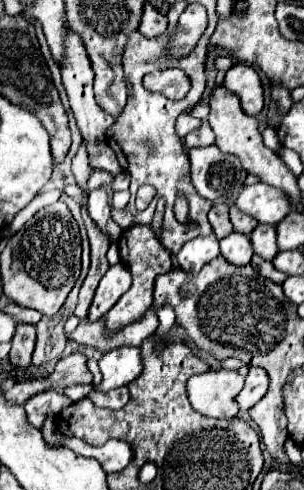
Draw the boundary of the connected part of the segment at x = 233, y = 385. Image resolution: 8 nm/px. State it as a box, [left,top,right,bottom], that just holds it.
[188,370,244,418]

